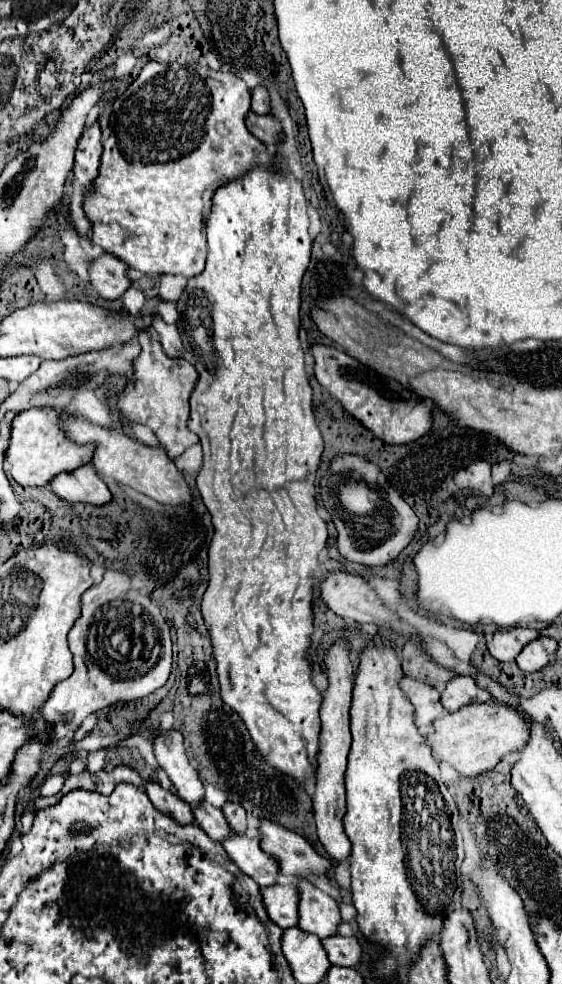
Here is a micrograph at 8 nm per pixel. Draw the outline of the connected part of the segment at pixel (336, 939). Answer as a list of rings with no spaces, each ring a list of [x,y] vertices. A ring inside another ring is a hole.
[[[332,936],[332,938],[324,938],[322,946],[330,958],[332,964],[336,966],[356,966],[360,962],[360,944],[356,940],[356,936],[344,938],[344,936]]]

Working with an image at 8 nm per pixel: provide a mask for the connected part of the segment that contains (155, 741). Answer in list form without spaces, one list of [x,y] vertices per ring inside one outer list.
[[[172,728],[160,732],[156,730],[152,738],[152,746],[154,746],[154,756],[158,760],[158,768],[170,776],[176,794],[190,806],[202,802],[204,786],[198,778],[196,768],[190,766],[188,762],[182,744],[182,734]]]

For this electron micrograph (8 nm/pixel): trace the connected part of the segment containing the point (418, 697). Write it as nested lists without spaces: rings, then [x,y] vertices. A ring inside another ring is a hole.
[[[402,678],[400,680],[402,692],[406,692],[406,698],[414,706],[414,724],[424,730],[428,728],[436,718],[442,716],[444,708],[440,704],[440,694],[428,684],[416,682],[412,678]]]

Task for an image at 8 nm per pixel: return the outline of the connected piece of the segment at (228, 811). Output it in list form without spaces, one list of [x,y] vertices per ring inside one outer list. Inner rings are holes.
[[[226,802],[222,806],[222,812],[224,812],[230,828],[234,828],[234,834],[244,834],[246,832],[246,812],[240,804]]]

